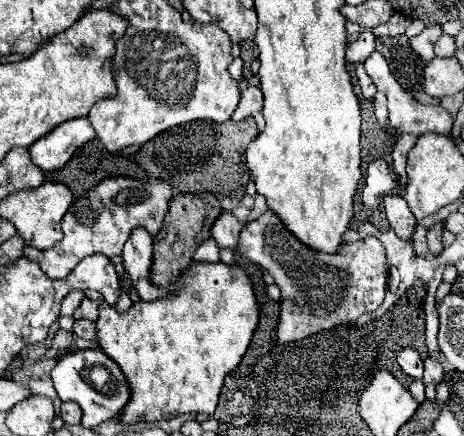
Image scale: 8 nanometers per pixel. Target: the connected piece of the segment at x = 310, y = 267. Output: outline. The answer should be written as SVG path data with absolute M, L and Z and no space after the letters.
M267 211L243 227L239 251L253 263L265 267L285 295L285 301L281 303L281 321L277 327L279 343L305 339L323 329L355 321L359 315L375 311L383 303L389 265L385 259L385 249L375 237L367 237L357 243L343 243L335 255L317 253L293 239L279 217Z

